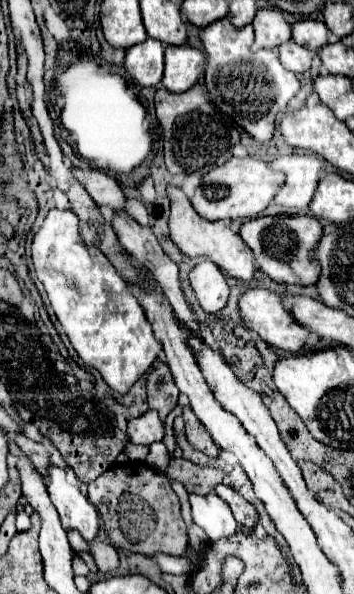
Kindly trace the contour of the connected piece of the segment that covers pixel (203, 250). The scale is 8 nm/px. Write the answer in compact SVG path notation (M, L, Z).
M173 184L167 186L167 194L171 200L171 218L169 218L169 238L173 240L173 244L187 254L189 258L197 258L197 256L205 256L211 262L215 262L221 270L225 270L229 276L249 282L253 278L255 272L255 258L251 248L241 240L239 234L235 234L229 224L225 220L203 220L191 206L189 198L185 196L185 192Z

